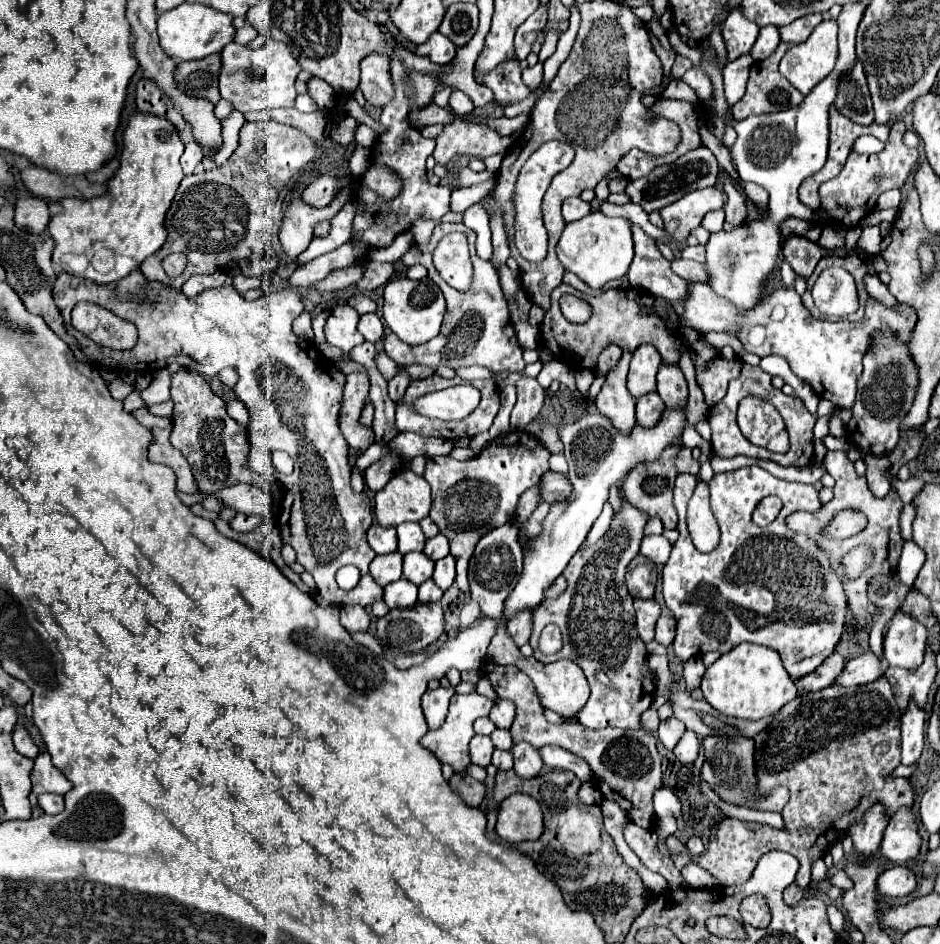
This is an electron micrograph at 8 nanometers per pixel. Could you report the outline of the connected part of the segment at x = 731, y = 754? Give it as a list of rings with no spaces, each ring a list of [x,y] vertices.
[[[717,737],[703,739],[703,745],[705,745],[705,763],[701,769],[703,779],[715,791],[715,795],[719,795],[727,803],[779,813],[785,807],[785,803],[789,801],[789,791],[785,791],[785,787],[775,787],[775,789],[771,789],[767,799],[757,797],[757,775],[755,775],[755,763],[753,763],[755,743],[753,743],[753,739],[739,739],[739,749],[727,751],[727,745],[731,741],[735,741],[735,739],[717,739]]]

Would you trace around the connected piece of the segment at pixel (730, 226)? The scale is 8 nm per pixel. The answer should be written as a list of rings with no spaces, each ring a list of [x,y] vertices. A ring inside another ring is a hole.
[[[723,169],[719,171],[719,175],[721,175],[723,191],[727,193],[727,203],[725,203],[725,207],[723,207],[725,213],[727,213],[727,217],[725,217],[723,229],[725,229],[725,231],[733,231],[733,229],[739,227],[739,225],[745,221],[745,217],[747,217],[747,199],[737,191],[737,187],[735,187],[733,181],[725,175]]]

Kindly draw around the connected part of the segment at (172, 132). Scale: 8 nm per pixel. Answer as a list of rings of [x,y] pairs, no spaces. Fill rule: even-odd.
[[[133,115],[125,127],[123,133],[123,153],[121,153],[121,167],[115,173],[115,177],[109,181],[109,193],[97,199],[79,201],[79,199],[63,199],[63,213],[51,217],[49,221],[49,233],[55,239],[53,249],[53,263],[61,267],[61,271],[67,271],[71,275],[91,279],[99,285],[115,283],[123,279],[125,275],[139,269],[139,265],[161,249],[161,245],[167,239],[165,231],[165,215],[171,207],[171,201],[177,193],[177,187],[183,179],[183,171],[179,165],[179,157],[183,153],[183,141],[175,129],[173,123],[155,117],[155,115]],[[101,255],[113,255],[109,259],[109,265],[103,265]]]

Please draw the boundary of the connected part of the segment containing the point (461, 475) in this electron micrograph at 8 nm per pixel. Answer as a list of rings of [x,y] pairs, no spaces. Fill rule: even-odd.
[[[511,431],[493,439],[479,455],[469,461],[449,457],[431,457],[427,461],[425,479],[431,485],[431,519],[449,539],[451,555],[457,561],[455,583],[461,591],[469,591],[467,567],[477,541],[495,527],[509,523],[515,517],[519,497],[549,471],[549,451],[527,431]]]

